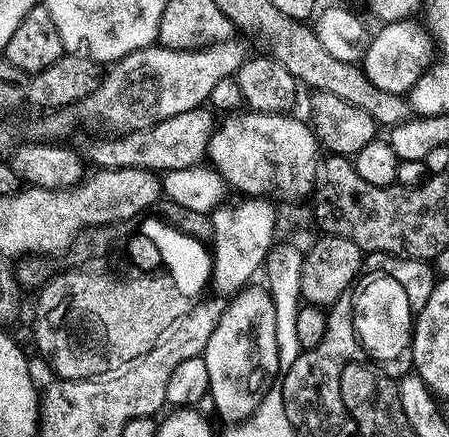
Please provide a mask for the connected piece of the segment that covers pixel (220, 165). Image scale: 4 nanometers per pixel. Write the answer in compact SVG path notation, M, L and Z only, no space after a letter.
M253 111L238 113L219 124L208 140L208 161L213 170L222 177L232 190L239 189L242 195L262 195L266 180L270 177L270 139L268 121L263 114Z

